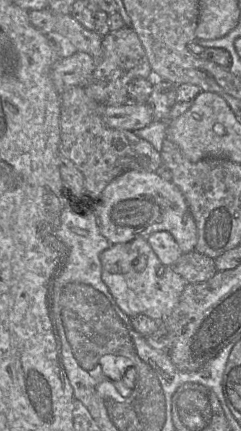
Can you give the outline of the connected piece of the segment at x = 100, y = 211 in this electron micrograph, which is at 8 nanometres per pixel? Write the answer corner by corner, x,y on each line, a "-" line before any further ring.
127,171
112,180
98,201
90,200
89,211
95,214
101,234
113,244
146,238
159,231
169,232
182,254
195,250
197,227
180,190
156,172

